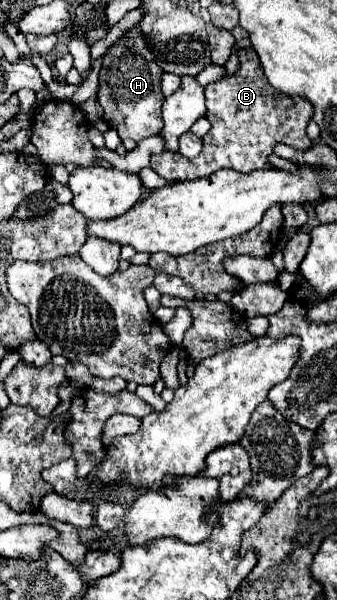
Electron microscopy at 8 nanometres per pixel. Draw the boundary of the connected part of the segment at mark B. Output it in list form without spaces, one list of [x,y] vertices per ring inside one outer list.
[[[239,49],[239,71],[223,77],[221,81],[209,83],[205,87],[207,97],[207,119],[211,123],[209,133],[203,137],[201,155],[195,159],[185,159],[181,153],[159,153],[151,155],[151,167],[167,181],[199,179],[215,173],[223,167],[231,167],[241,173],[255,169],[273,167],[269,157],[277,143],[297,147],[299,151],[309,149],[313,141],[307,137],[305,129],[311,121],[313,107],[303,97],[287,97],[273,89],[265,79],[257,53],[249,49]]]

